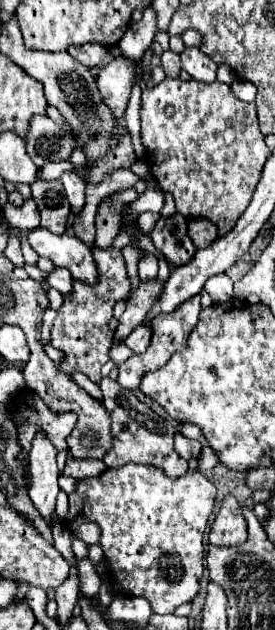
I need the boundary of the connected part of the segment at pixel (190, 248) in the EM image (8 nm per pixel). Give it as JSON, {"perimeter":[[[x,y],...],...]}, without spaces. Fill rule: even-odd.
{"perimeter":[[[180,213],[172,217],[160,217],[150,233],[154,247],[160,249],[174,267],[188,263],[196,253],[196,247],[188,237],[186,223],[188,221]],[[168,221],[172,221],[172,227],[166,227]]]}

